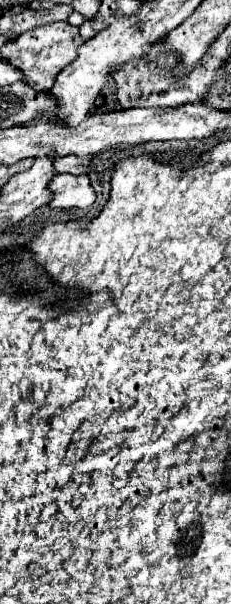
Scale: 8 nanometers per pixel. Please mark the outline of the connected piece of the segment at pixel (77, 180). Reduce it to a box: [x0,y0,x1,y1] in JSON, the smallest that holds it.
[49,175,95,209]

